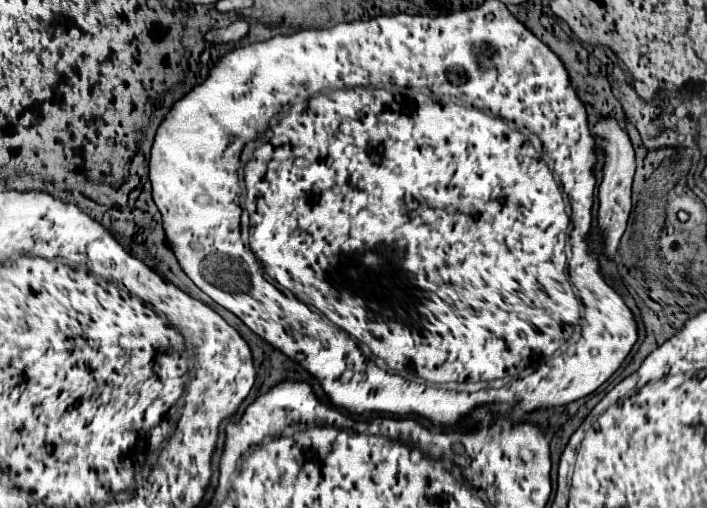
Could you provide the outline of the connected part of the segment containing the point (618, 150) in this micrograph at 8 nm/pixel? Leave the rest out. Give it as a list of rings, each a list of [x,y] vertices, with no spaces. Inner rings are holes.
[[[613,118],[599,120],[597,126],[593,128],[593,132],[607,142],[605,144],[607,162],[603,168],[603,182],[599,186],[599,228],[605,236],[605,254],[609,258],[613,258],[617,252],[619,240],[625,232],[629,212],[631,212],[631,182],[633,182],[633,174],[635,174],[635,152],[633,152],[627,132]]]

